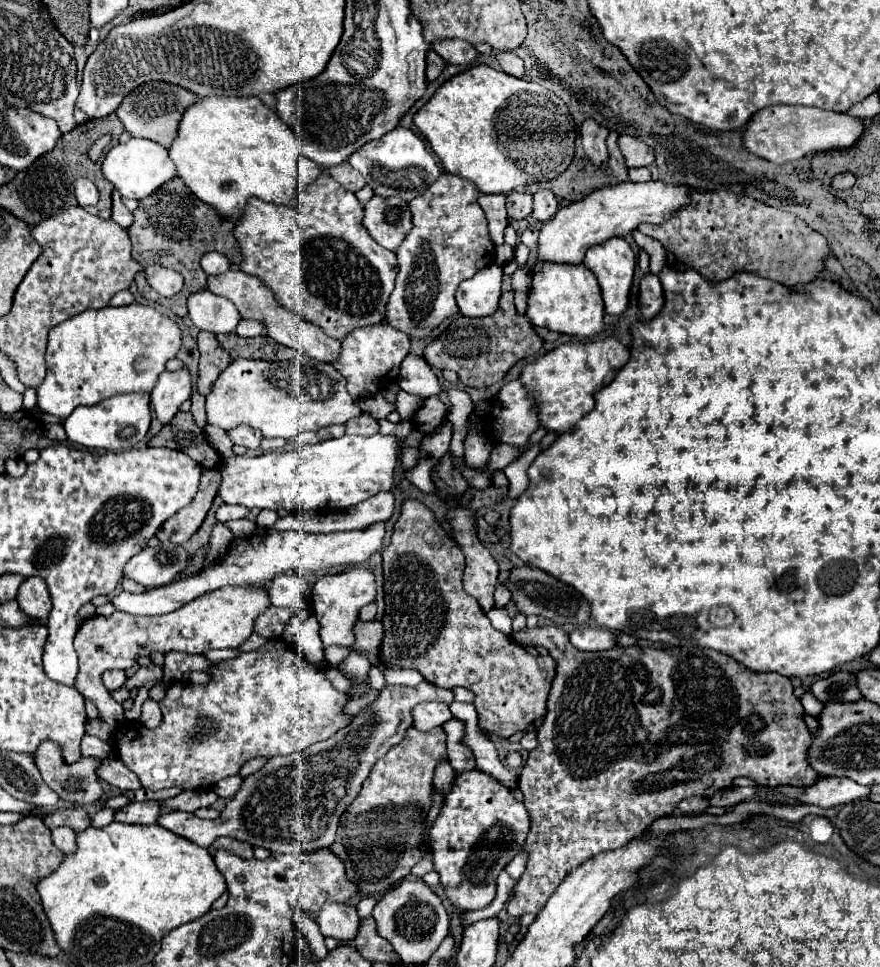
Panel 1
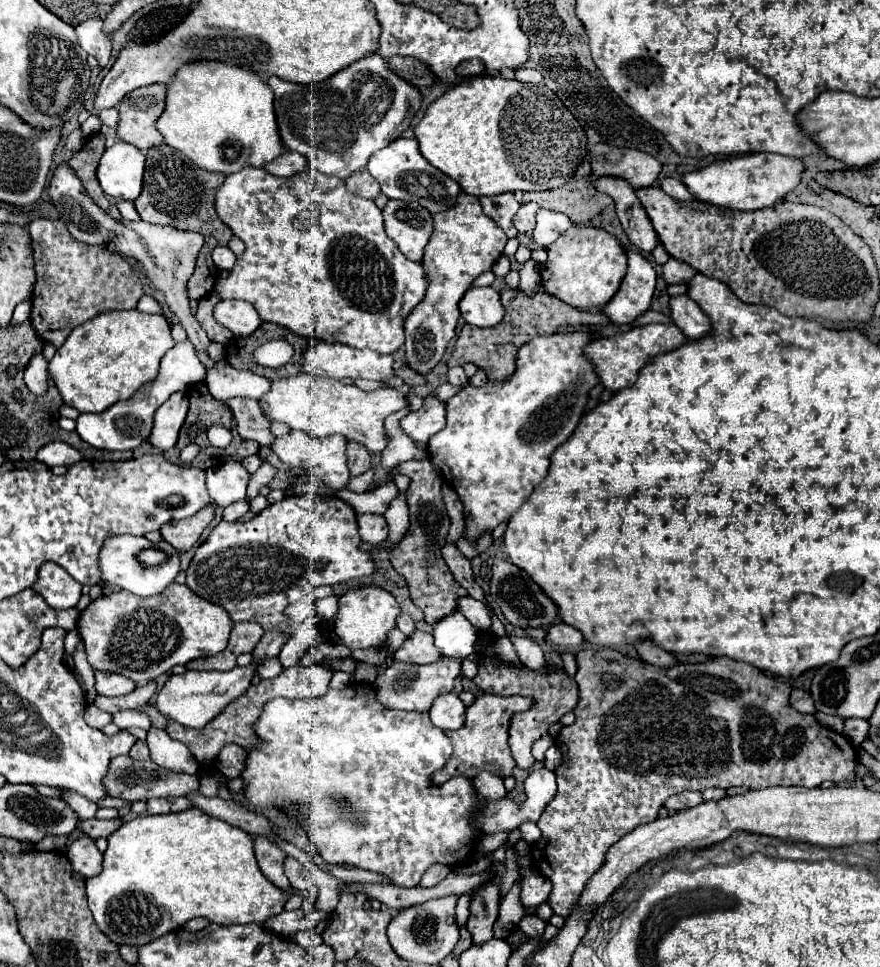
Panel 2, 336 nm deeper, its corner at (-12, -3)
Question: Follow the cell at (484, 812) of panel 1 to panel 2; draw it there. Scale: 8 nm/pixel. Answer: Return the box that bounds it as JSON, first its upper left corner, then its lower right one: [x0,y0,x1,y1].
[466,886,500,944]

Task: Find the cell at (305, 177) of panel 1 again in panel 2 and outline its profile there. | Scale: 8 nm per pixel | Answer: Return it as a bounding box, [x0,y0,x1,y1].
[264,150,308,178]

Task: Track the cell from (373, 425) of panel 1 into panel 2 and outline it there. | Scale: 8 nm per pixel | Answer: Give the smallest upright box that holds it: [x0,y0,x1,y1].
[346,442,372,476]

